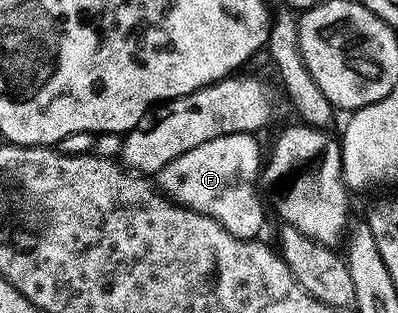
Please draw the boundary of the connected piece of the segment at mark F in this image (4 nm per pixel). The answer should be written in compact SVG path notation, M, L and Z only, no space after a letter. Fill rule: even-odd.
M234 133L202 141L158 172L164 193L184 207L214 217L231 235L254 239L264 227L264 199L260 196L260 143L255 134Z

